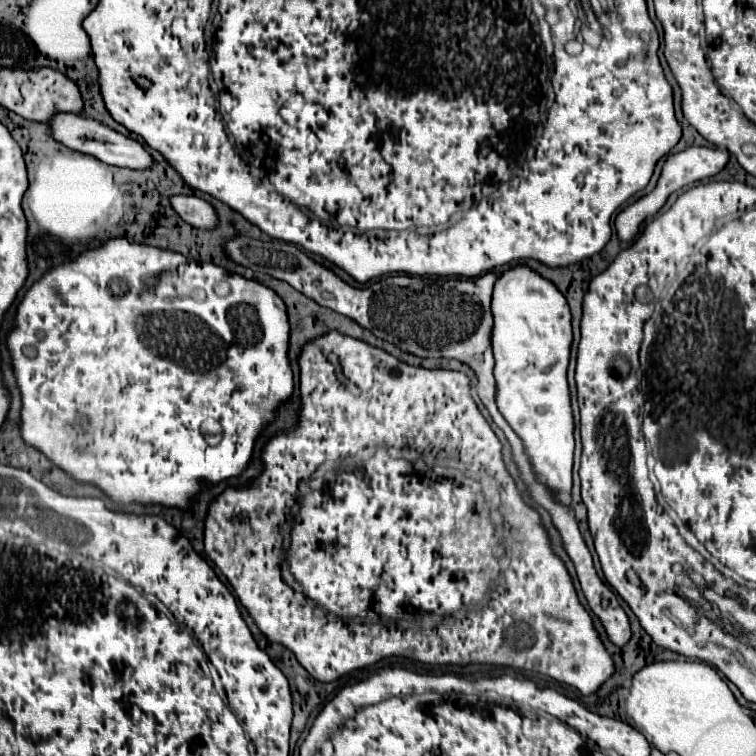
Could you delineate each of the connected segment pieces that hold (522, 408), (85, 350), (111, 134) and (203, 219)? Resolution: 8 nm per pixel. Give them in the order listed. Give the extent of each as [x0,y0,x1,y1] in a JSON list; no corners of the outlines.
[[492,265,574,503],[8,239,294,509],[50,113,156,171],[170,195,218,231]]

